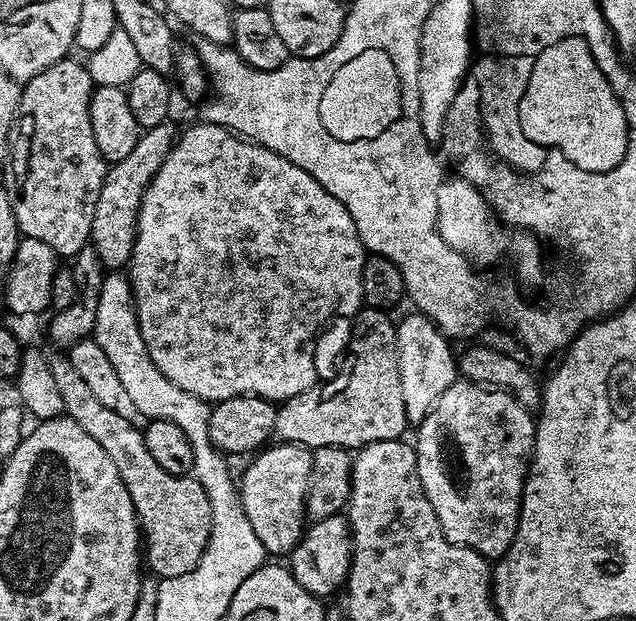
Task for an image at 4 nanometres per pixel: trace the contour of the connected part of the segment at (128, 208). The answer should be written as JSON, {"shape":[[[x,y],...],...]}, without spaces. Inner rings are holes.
{"shape":[[[167,120],[145,130],[139,136],[136,147],[132,147],[132,152],[107,168],[106,178],[100,187],[100,199],[96,199],[96,211],[92,215],[89,239],[89,244],[94,246],[96,255],[102,261],[103,270],[122,271],[129,266],[144,191],[148,183],[152,183],[156,171],[160,169],[160,163],[164,163],[176,140],[176,129],[173,129],[172,125]]]}

